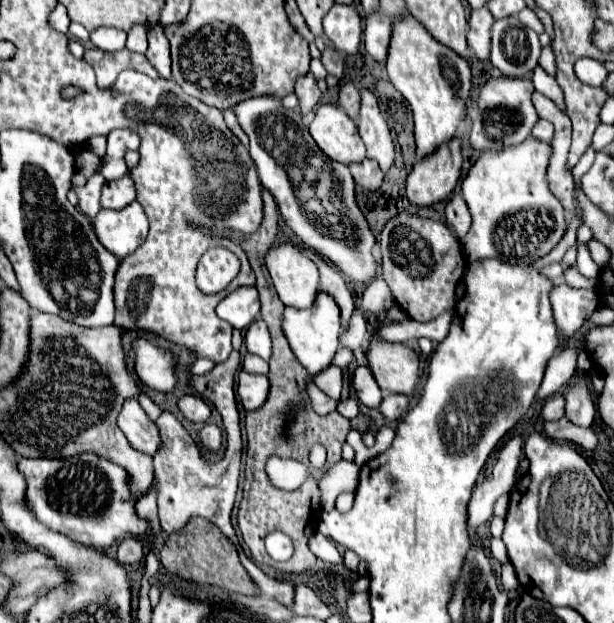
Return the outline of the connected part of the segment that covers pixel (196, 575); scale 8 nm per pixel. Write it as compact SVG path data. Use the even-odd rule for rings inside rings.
M192 519L186 529L178 533L178 537L168 537L162 551L160 551L160 561L162 565L172 573L178 575L180 579L196 581L196 583L206 583L206 585L216 585L226 591L242 593L242 595L260 595L258 587L242 567L238 559L238 551L232 545L228 537L224 537L210 521L206 519Z

